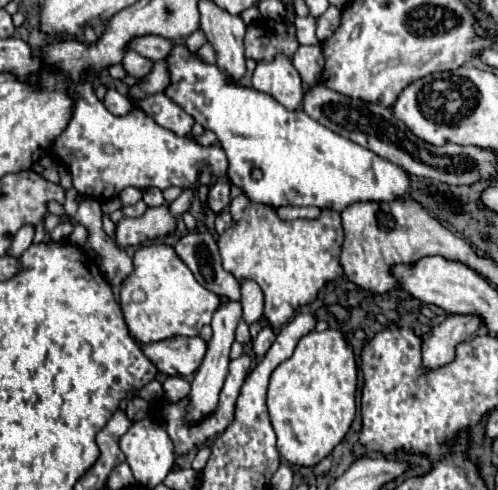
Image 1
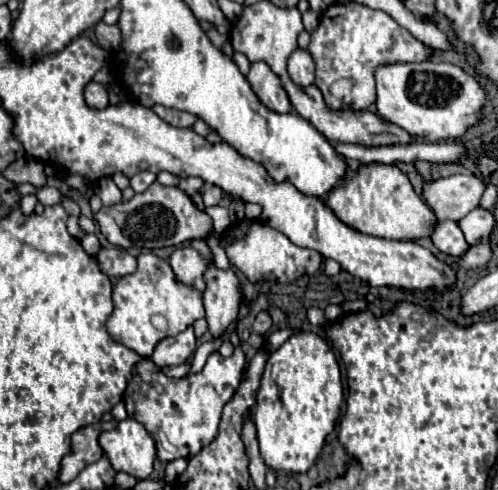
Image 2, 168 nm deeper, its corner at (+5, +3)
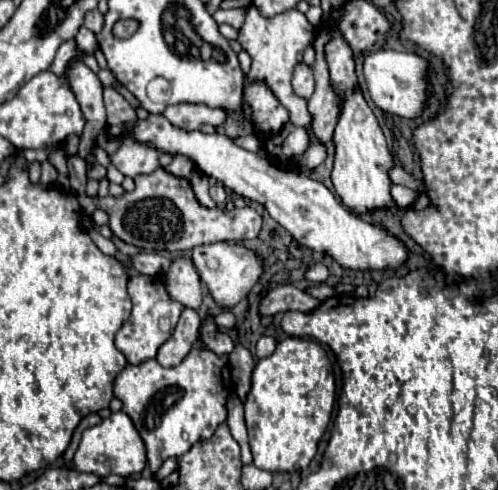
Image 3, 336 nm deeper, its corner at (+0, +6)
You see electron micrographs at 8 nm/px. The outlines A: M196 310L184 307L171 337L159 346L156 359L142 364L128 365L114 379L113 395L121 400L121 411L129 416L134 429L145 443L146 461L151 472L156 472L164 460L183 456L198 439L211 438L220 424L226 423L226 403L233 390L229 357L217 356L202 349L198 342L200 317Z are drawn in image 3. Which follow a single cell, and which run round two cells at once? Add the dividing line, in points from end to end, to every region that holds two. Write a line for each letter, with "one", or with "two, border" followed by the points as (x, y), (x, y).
A: two, border (197, 342), (176, 365), (171, 367), (164, 367), (156, 358)

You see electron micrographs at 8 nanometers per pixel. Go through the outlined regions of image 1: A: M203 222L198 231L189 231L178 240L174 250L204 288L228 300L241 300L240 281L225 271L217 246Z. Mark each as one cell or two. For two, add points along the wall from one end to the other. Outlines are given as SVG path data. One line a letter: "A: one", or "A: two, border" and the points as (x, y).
A: one

